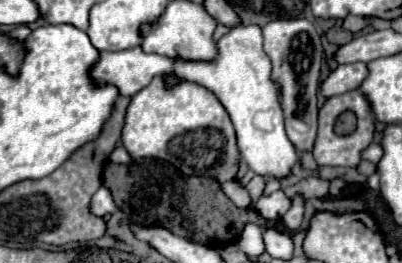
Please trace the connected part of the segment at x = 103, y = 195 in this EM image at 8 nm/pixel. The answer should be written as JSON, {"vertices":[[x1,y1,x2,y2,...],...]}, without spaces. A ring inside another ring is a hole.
{"vertices":[[101,186,101,188,95,192,93,200,91,200,91,212,97,214,97,216,107,216,107,214,111,214,115,208,117,208,117,206,115,206,115,202,113,202,111,190,109,190,107,186]]}

